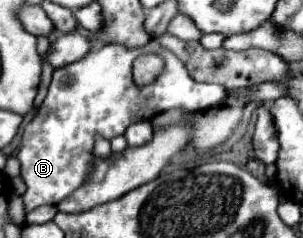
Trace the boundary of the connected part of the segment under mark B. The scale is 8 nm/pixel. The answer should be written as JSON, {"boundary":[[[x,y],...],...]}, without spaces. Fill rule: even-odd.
{"boundary":[[[151,39],[145,47],[139,49],[125,49],[121,45],[103,45],[97,51],[95,49],[89,51],[87,57],[71,65],[65,65],[61,69],[55,69],[49,85],[49,95],[37,109],[35,117],[25,125],[21,137],[21,149],[17,153],[17,159],[21,163],[21,177],[27,185],[27,191],[23,193],[25,211],[33,211],[39,205],[57,205],[61,199],[71,195],[85,181],[93,161],[95,135],[113,139],[117,135],[123,135],[131,123],[137,123],[141,119],[147,121],[153,115],[159,115],[161,111],[169,111],[173,107],[183,107],[187,111],[201,111],[205,107],[213,107],[213,103],[219,103],[221,99],[225,99],[225,95],[227,91],[221,85],[195,82],[176,56],[170,51],[164,51],[155,39]],[[145,53],[157,53],[163,57],[163,73],[153,83],[137,87],[133,81],[131,63],[133,59]]]}

